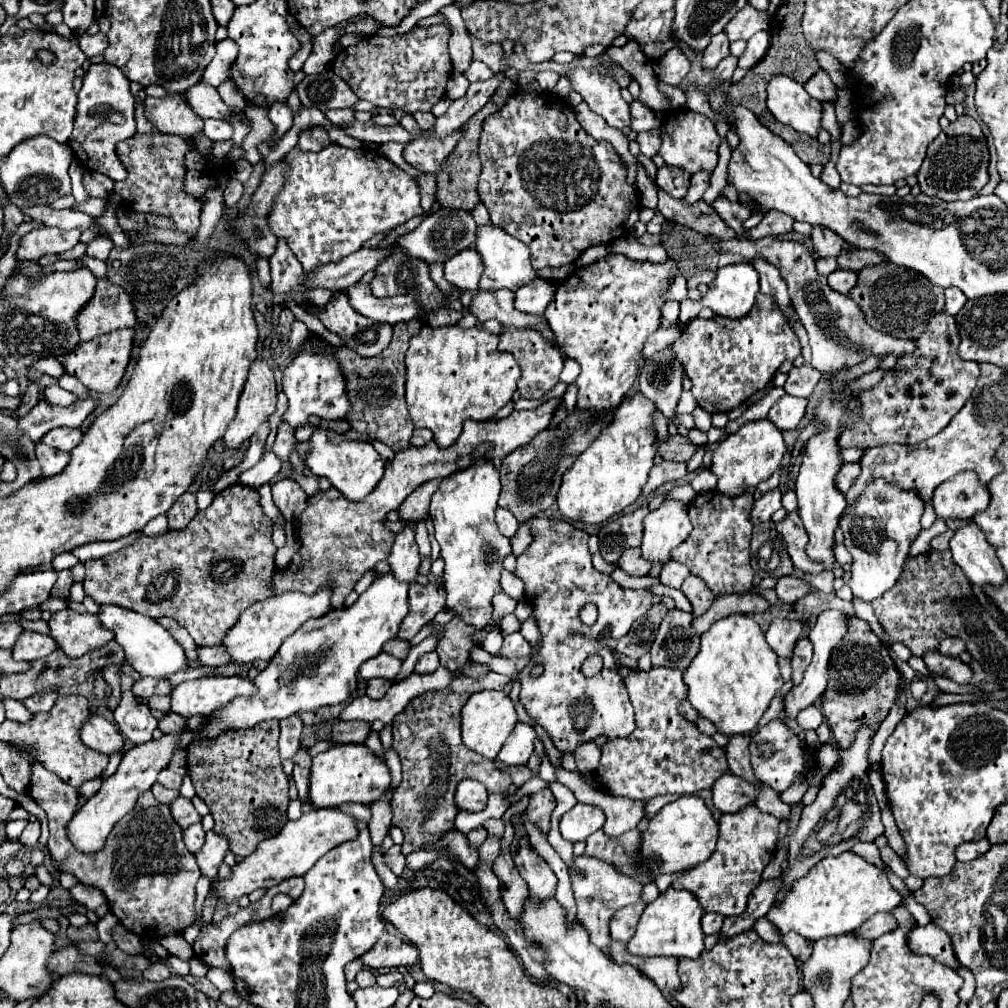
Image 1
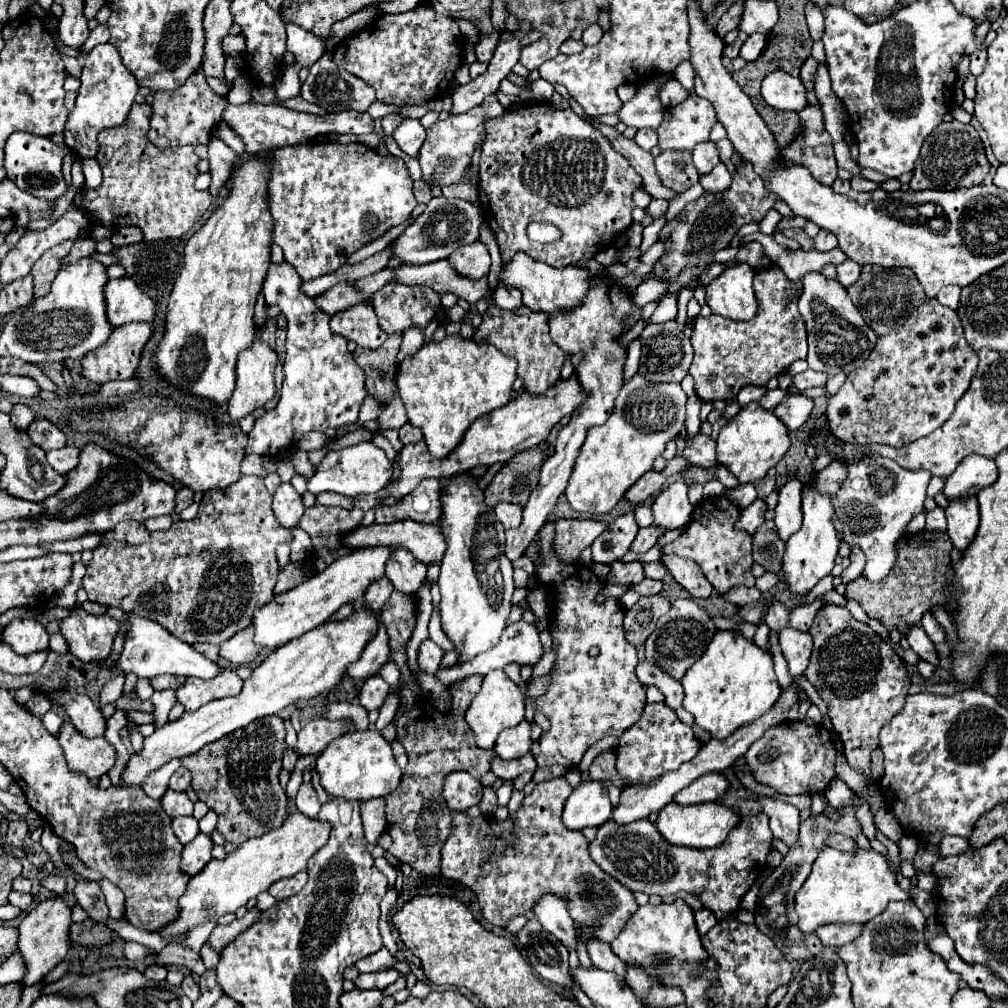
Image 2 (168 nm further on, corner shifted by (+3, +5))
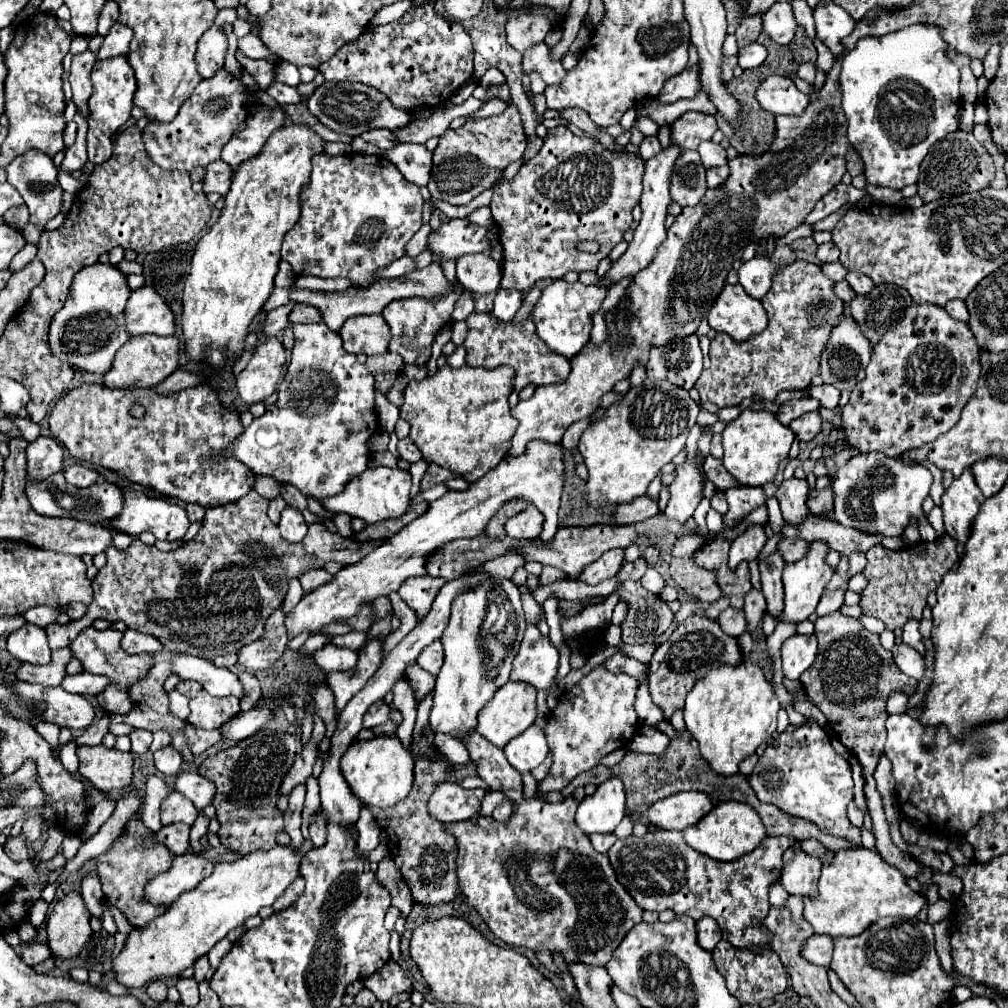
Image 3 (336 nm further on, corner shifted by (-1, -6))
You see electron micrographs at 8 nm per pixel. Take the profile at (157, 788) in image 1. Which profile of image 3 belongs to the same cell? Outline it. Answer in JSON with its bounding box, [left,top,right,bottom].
[141,775,171,831]

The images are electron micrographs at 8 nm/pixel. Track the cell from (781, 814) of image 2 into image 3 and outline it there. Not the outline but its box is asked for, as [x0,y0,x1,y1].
[781,839,821,897]

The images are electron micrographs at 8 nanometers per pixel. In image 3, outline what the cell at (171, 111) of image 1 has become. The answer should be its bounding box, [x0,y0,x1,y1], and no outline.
[143,69,247,171]

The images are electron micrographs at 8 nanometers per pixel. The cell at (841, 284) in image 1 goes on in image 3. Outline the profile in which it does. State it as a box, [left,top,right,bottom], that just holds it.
[845,273,875,295]

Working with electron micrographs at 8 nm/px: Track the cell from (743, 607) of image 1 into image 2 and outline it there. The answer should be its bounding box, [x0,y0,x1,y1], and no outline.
[723,586,761,606]

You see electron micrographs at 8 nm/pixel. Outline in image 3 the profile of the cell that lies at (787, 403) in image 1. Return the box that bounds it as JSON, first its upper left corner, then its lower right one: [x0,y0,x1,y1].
[789,411,821,441]

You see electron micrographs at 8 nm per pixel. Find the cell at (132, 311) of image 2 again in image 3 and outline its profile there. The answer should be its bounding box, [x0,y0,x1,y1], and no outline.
[125,287,175,335]

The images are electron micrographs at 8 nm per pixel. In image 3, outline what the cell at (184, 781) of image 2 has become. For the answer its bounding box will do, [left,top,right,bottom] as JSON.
[175,771,215,809]

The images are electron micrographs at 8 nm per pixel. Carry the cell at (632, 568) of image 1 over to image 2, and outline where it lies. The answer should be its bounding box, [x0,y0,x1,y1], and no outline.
[631,524,667,552]

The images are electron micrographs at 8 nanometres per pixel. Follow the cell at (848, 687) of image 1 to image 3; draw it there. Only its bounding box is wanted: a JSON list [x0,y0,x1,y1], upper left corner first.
[799,611,919,877]

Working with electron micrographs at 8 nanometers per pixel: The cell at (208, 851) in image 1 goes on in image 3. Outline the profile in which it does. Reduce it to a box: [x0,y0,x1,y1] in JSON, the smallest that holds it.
[145,853,213,905]

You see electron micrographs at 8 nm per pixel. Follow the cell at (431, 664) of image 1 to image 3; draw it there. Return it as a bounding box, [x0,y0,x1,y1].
[417,639,443,675]

